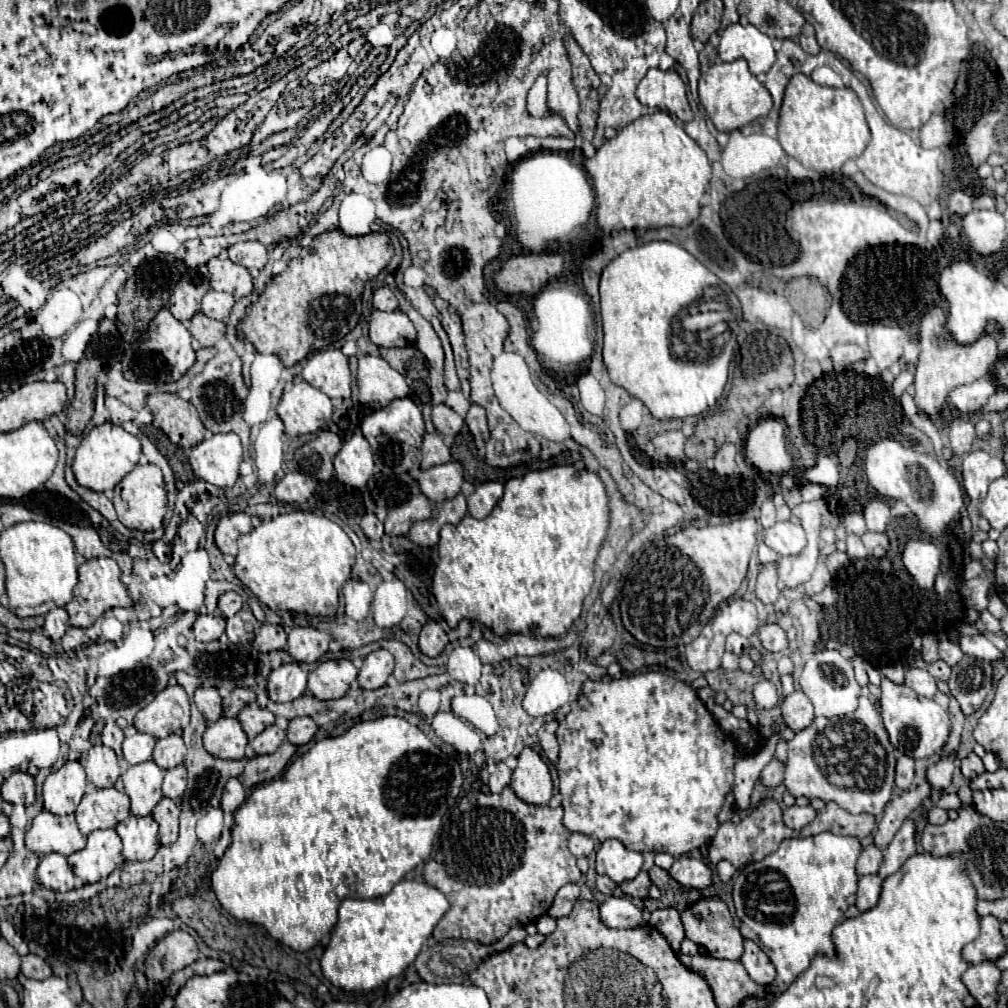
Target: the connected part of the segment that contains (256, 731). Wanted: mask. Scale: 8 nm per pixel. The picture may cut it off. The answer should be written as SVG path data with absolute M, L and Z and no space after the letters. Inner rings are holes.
M258 703L256 705L246 705L240 715L238 721L242 723L248 739L254 739L256 735L260 735L268 725L274 723L274 713L270 713L268 709L262 709Z

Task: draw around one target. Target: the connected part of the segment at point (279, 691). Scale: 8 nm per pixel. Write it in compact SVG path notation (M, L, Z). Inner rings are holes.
M284 663L268 675L268 697L278 703L294 701L306 693L306 679L308 673L298 663Z

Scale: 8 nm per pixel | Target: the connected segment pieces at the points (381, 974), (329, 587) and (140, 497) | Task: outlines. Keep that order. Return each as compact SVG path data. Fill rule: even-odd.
M400 881L394 885L394 889L376 899L344 899L338 911L338 923L332 931L330 943L320 959L320 967L324 977L344 991L372 991L380 985L384 985L388 979L398 977L422 951L424 943L432 935L436 923L442 919L442 915L448 911L450 903L448 899L434 887L422 883L422 881Z
M292 511L286 515L276 515L268 521L262 521L250 533L238 537L238 555L234 561L236 577L272 611L288 609L294 613L310 613L318 617L334 617L338 607L338 595L344 581L350 579L352 565L356 561L356 549L350 537L342 531L340 525L316 515L312 511Z
M146 463L146 465L136 465L114 489L112 503L116 507L118 519L124 527L128 529L138 529L138 531L156 531L162 527L162 519L166 515L166 491L164 491L164 481L162 473L156 465Z

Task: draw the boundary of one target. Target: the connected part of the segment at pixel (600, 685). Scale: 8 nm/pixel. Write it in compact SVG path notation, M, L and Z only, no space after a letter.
M650 671L650 673L640 673L640 675L630 675L620 679L610 679L610 681L586 681L582 685L582 695L578 697L576 705L572 711L564 717L556 731L558 743L560 743L560 759L558 759L558 777L560 777L560 795L562 795L562 807L564 807L564 819L566 819L566 829L574 833L588 833L590 837L594 835L600 843L606 839L620 839L628 849L632 851L664 851L670 855L682 855L694 849L700 849L706 845L708 839L716 835L718 829L718 813L724 803L724 795L730 791L734 775L732 767L734 763L742 757L742 751L738 745L720 729L720 725L714 721L714 717L706 711L704 703L698 699L696 691L688 687L688 683L676 681L668 675Z

